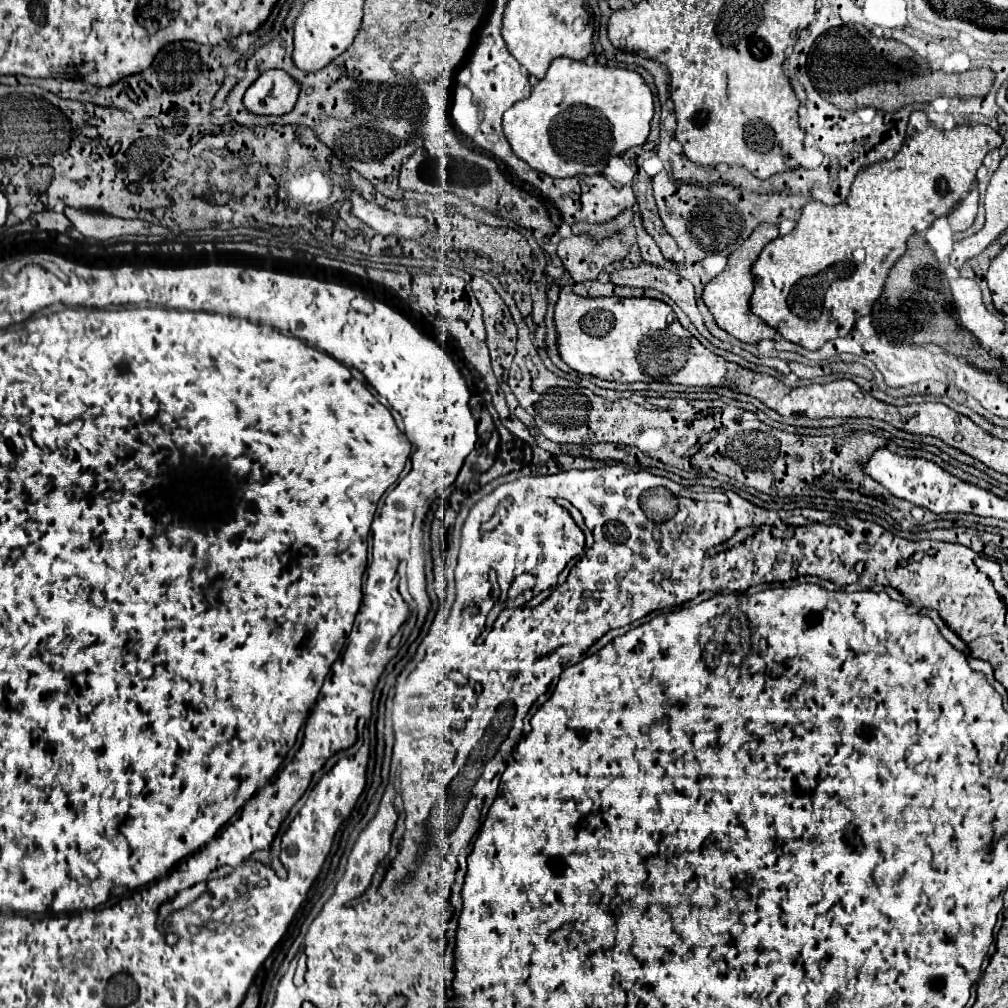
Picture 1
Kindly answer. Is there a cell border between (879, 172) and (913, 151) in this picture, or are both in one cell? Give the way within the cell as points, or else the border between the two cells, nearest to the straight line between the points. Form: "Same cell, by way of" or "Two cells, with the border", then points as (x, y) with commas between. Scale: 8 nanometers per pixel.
Same cell, by way of (894, 164)

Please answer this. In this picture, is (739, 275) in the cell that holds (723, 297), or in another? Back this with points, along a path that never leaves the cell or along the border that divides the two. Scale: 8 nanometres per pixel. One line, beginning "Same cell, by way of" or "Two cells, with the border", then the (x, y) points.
Same cell, by way of (730, 283)

